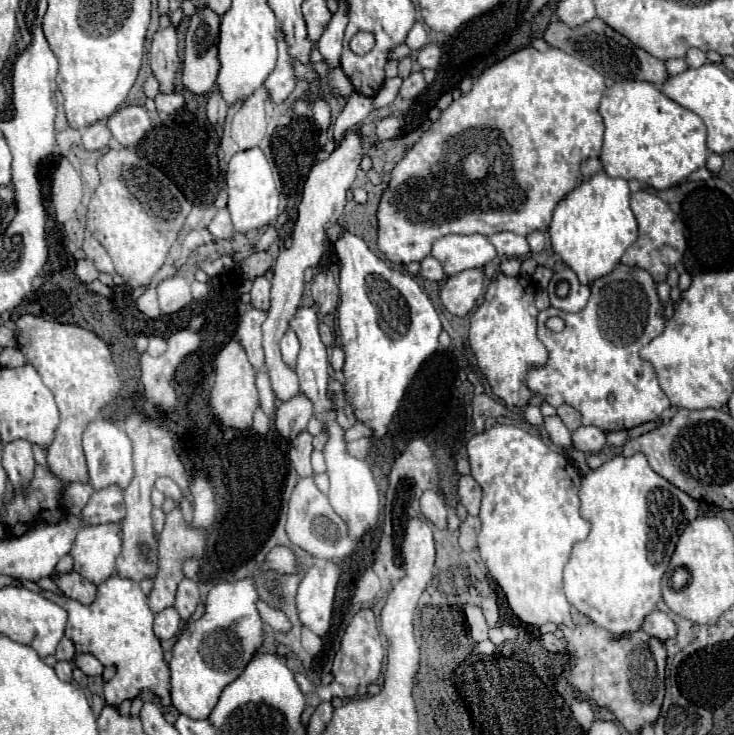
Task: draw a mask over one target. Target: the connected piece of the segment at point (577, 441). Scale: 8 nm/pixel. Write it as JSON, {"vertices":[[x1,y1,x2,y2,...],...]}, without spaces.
{"vertices":[[581,426,573,432,573,446,585,454,601,452,605,446,605,432,595,426]]}

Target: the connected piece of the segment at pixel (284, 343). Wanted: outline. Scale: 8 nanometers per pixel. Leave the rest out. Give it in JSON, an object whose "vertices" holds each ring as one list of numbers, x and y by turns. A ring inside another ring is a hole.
{"vertices":[[289,328,283,338,281,338,281,354,283,354,283,362,287,362,291,368,295,368,295,362,297,362,297,354,299,354,299,340,297,336,293,334,293,330]]}

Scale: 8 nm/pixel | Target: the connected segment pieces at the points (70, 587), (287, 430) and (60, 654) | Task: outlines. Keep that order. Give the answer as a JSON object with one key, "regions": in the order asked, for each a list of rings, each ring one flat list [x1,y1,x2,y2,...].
{"regions":[[[69,572,69,574,61,574,53,578,55,584,65,592,67,598,79,600,83,604,91,604,95,600,95,590,97,586,93,582,87,582,87,578,83,578,77,572]],[[299,392,287,402,281,402,277,406,277,416,275,416,275,426,283,438,293,440,301,430,307,428,309,418,313,416,313,406,311,400]],[[63,638,63,640,59,642,59,646,57,646,55,658,57,658,57,660,73,660,73,656,75,656,75,644,73,644,73,640]]]}

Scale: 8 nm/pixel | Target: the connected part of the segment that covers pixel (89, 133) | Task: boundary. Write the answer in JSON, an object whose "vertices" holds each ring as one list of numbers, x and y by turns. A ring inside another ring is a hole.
{"vertices":[[103,122,91,124,83,130,83,146,87,150,101,150,109,144,109,140,111,140,111,132]]}

